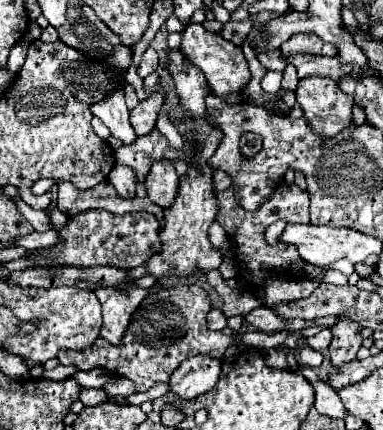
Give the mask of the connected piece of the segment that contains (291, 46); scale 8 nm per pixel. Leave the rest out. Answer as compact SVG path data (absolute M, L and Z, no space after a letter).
M294 34L288 38L282 46L280 52L290 58L294 54L322 54L322 56L336 56L336 48L330 44L324 44L318 40L316 34Z

